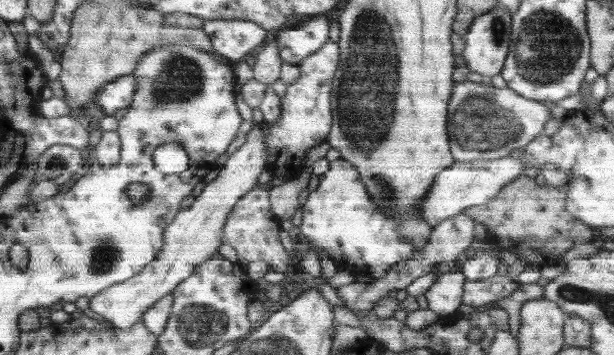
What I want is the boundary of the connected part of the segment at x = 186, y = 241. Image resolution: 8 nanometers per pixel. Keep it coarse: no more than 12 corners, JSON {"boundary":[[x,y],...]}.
{"boundary":[[262,121],[165,228],[160,254],[90,307],[140,322],[217,254],[238,200],[266,171]]}

